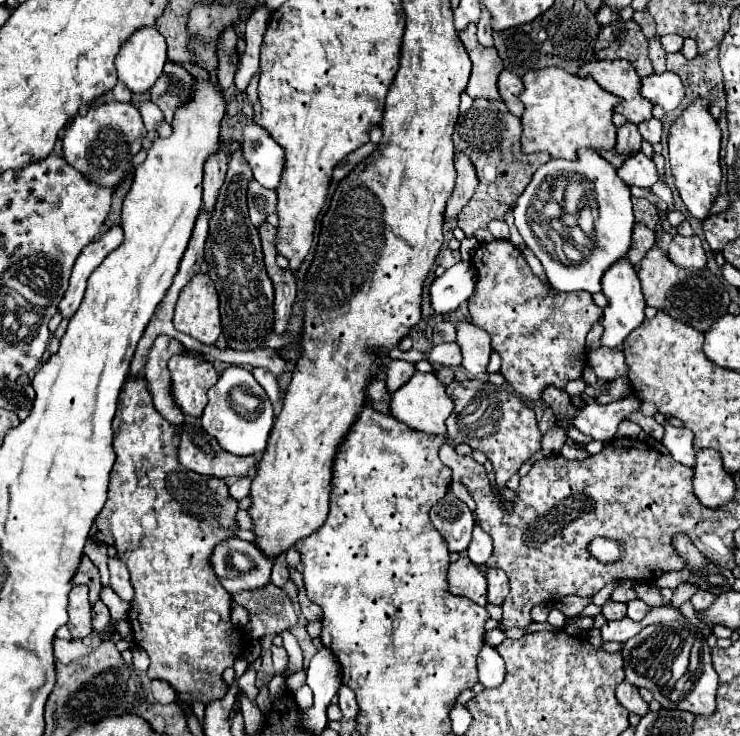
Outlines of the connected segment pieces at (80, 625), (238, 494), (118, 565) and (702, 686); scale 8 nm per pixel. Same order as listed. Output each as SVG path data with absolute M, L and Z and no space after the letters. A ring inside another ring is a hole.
M74 585L70 591L68 603L68 629L74 639L84 639L94 633L92 627L92 605L88 601L86 585Z
M252 477L236 479L234 483L230 483L230 495L232 495L234 499L244 499L244 497L248 497L248 493L250 493L250 483L252 483Z
M112 557L108 561L108 567L110 567L110 585L116 591L116 595L122 601L132 603L132 599L134 599L134 587L130 583L130 573L128 573L126 565L118 557Z
M670 623L666 627L652 625L622 645L626 679L636 687L650 689L654 699L666 709L682 709L694 715L710 715L716 709L716 691L718 691L718 675L712 667L710 647L704 635L700 633L700 629L690 625L684 625L684 627L674 627L674 625L680 625L680 623ZM686 645L690 645L692 649L688 671L676 683L670 683L672 661L682 653Z

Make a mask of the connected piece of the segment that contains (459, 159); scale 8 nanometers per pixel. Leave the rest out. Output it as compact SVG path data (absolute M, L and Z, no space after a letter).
M456 153L456 173L458 173L456 187L454 187L454 193L446 205L446 217L448 219L456 219L456 215L470 201L470 197L474 195L476 185L478 185L474 165L470 163L470 159L464 153Z

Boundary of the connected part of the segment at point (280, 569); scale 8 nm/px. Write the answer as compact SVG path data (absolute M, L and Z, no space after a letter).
M274 563L272 567L272 579L270 579L276 587L284 587L284 583L288 581L288 567L282 563Z

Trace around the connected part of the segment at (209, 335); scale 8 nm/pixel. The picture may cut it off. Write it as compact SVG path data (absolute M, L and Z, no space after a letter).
M198 273L180 291L174 311L174 327L200 343L216 343L222 333L218 305L218 291L214 289L210 275Z

